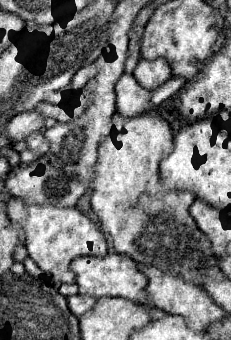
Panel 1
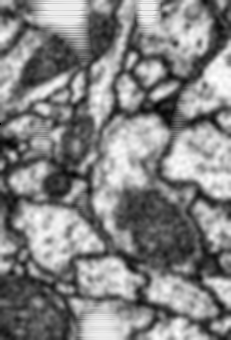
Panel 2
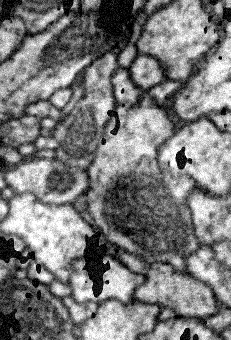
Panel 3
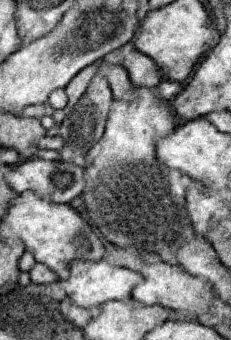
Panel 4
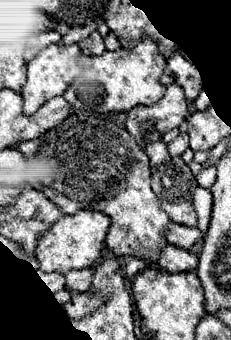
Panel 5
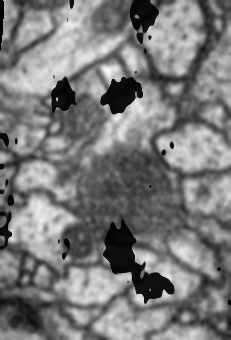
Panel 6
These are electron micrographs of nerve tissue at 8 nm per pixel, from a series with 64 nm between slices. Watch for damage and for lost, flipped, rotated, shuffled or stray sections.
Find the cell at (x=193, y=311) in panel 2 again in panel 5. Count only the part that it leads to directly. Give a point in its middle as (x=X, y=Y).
(x=2, y=124)

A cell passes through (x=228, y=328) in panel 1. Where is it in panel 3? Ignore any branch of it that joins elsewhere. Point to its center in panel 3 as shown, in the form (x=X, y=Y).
(x=222, y=319)

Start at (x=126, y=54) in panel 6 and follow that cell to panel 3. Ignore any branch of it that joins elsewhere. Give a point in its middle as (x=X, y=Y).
(x=146, y=71)

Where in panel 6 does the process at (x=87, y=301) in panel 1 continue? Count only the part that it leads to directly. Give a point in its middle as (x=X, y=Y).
(x=82, y=318)

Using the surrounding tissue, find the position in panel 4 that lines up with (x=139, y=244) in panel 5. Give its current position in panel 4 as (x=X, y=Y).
(x=151, y=101)

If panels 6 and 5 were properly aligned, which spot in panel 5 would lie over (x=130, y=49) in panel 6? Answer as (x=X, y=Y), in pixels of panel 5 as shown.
(x=191, y=266)

